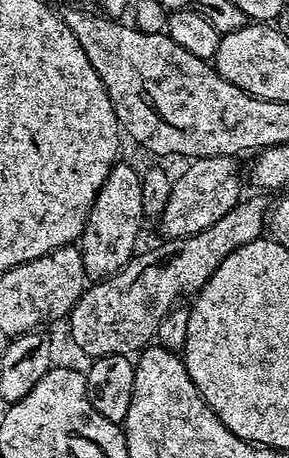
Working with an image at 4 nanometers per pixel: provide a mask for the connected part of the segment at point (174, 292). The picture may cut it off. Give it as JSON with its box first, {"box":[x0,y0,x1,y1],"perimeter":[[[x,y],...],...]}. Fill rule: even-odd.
{"box":[69,196,269,359],"perimeter":[[[248,196],[240,200],[239,204],[233,207],[233,211],[221,215],[221,219],[213,223],[213,227],[205,227],[205,231],[197,231],[197,235],[164,240],[162,242],[164,245],[159,245],[156,249],[147,249],[144,253],[142,250],[132,257],[131,262],[120,273],[96,280],[94,284],[84,289],[69,314],[72,343],[81,352],[88,353],[88,358],[91,359],[122,353],[135,355],[146,349],[152,344],[161,319],[169,315],[173,306],[198,293],[203,284],[213,275],[213,271],[217,271],[219,264],[229,255],[233,255],[237,247],[245,247],[245,243],[253,243],[259,237],[264,236],[265,222],[269,217],[269,201],[263,198],[266,196],[255,196],[259,197],[249,198]]]}

